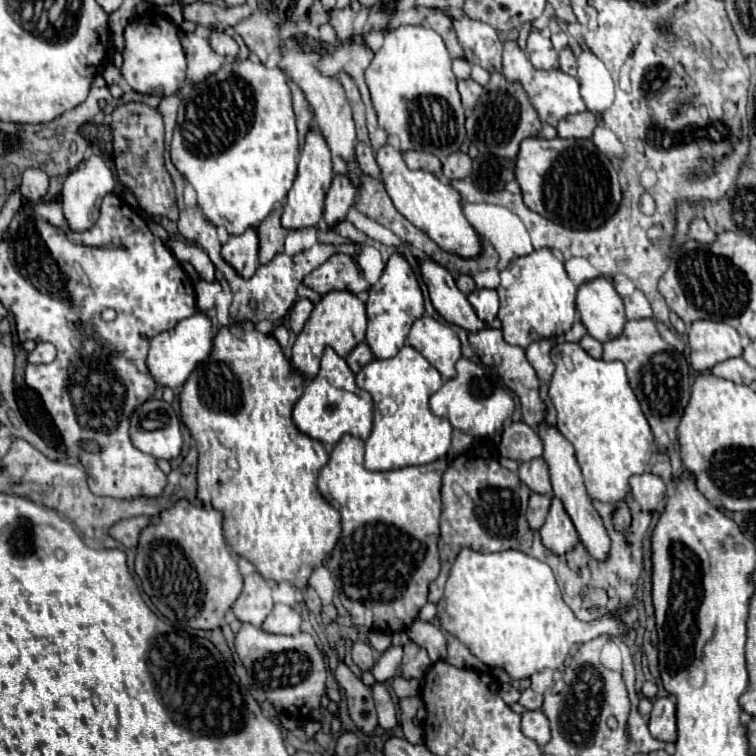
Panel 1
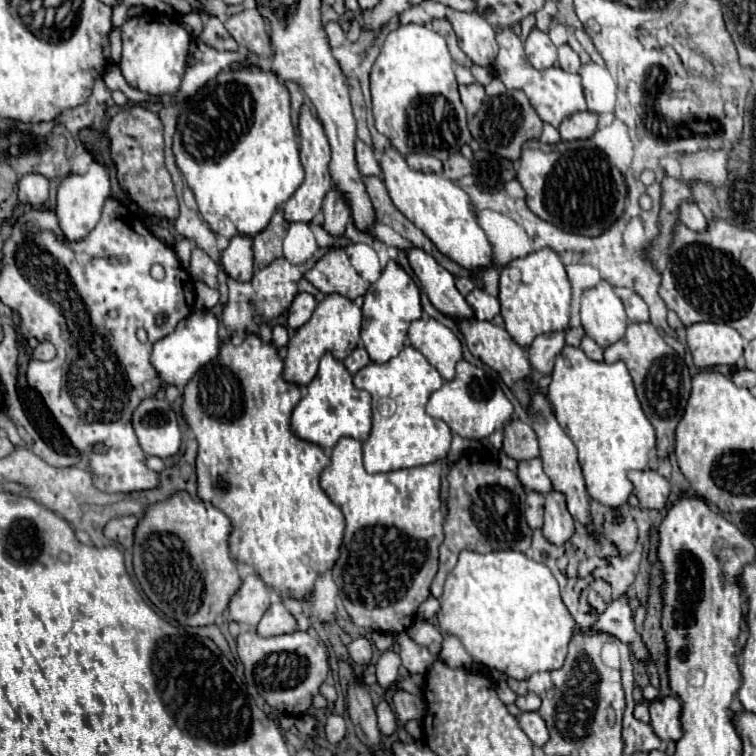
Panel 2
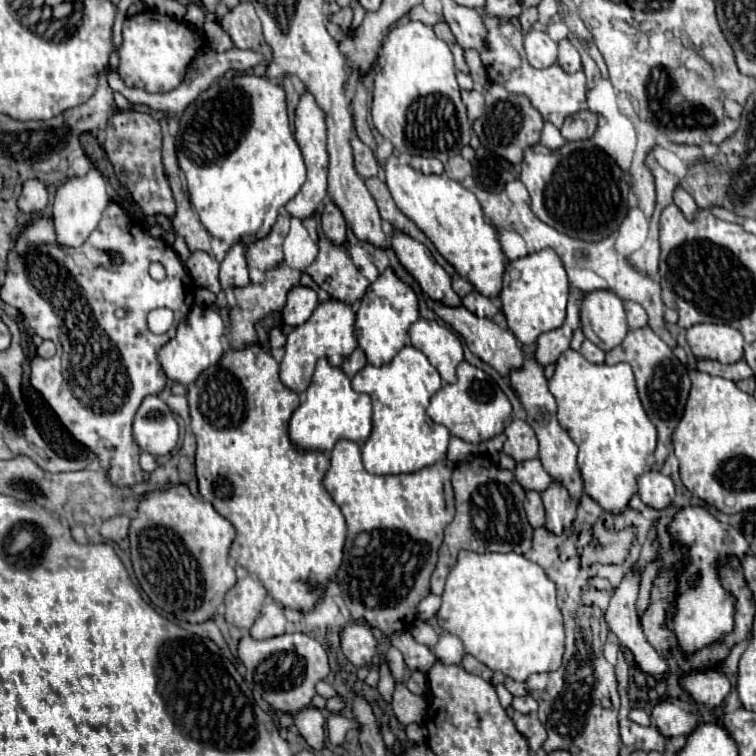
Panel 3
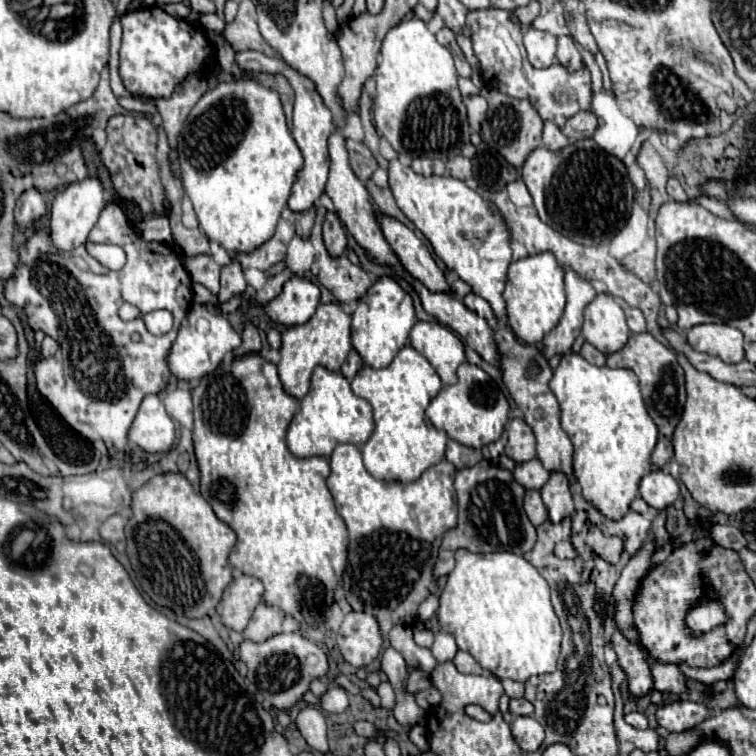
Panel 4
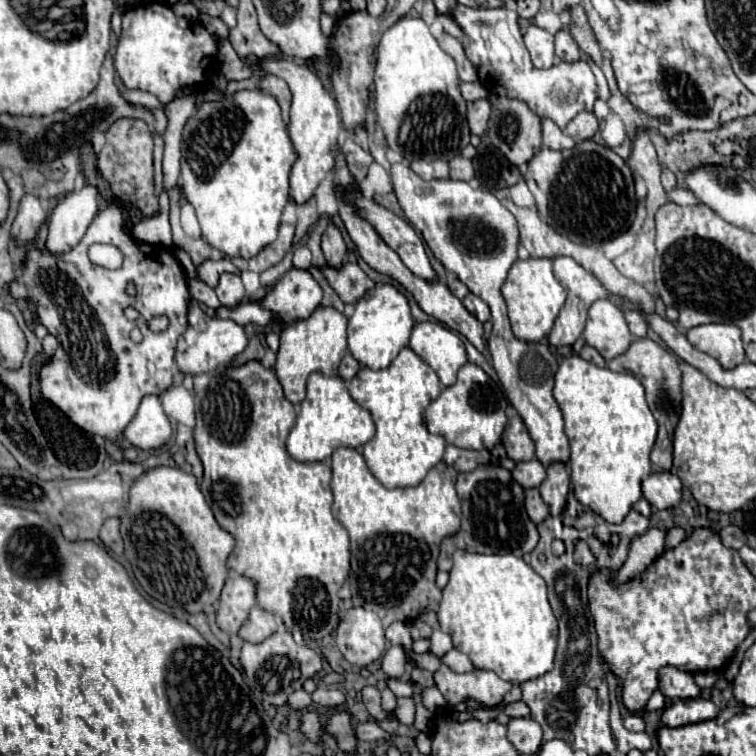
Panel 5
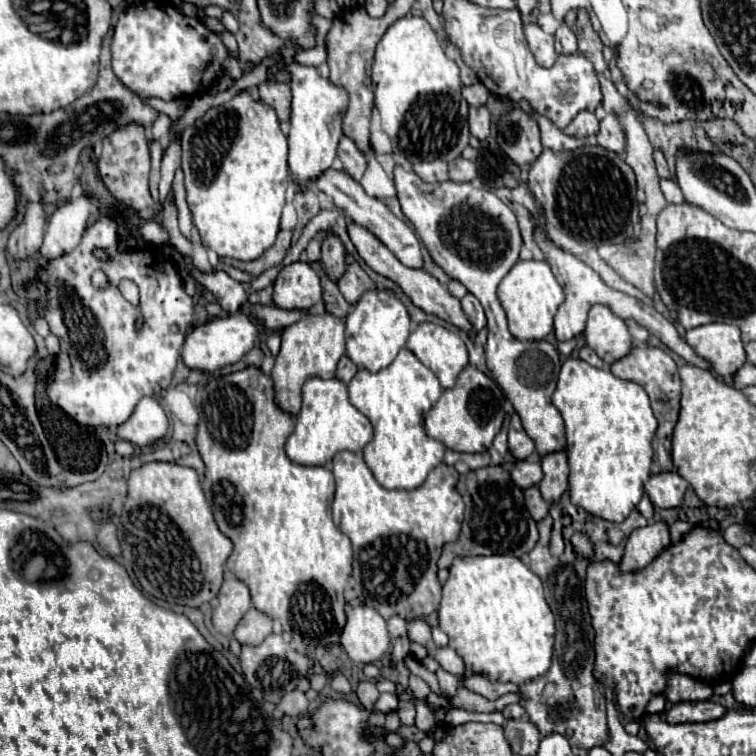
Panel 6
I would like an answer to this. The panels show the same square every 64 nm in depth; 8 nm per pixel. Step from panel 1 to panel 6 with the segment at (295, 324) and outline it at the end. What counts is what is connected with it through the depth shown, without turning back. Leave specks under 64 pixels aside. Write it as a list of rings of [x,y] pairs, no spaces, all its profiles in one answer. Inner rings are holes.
[[[294,262],[286,266],[274,282],[272,294],[274,306],[284,310],[302,310],[310,312],[322,300],[322,288],[318,274],[310,264]]]

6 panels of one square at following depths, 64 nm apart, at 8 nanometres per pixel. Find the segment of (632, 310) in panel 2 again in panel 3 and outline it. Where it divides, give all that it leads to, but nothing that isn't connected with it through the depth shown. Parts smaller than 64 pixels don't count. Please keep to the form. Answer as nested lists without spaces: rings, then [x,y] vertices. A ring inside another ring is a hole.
[[[626,300],[624,302],[624,308],[626,308],[626,316],[628,316],[628,324],[630,328],[642,328],[646,326],[648,322],[648,314],[644,312],[644,308],[632,300]]]

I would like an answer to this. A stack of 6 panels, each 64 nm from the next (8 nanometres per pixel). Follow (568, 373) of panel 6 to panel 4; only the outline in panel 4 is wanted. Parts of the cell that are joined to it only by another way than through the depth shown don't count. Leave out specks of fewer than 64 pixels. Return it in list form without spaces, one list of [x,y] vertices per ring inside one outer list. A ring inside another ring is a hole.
[[[564,354],[560,358],[558,368],[550,380],[550,390],[558,398],[560,404],[560,422],[564,432],[570,436],[576,452],[574,452],[574,476],[582,488],[584,498],[594,504],[604,516],[612,520],[620,520],[630,502],[638,496],[638,482],[644,474],[650,472],[650,454],[656,446],[658,430],[652,418],[646,412],[638,378],[630,368],[608,368],[608,366],[594,366],[586,362],[580,354]]]

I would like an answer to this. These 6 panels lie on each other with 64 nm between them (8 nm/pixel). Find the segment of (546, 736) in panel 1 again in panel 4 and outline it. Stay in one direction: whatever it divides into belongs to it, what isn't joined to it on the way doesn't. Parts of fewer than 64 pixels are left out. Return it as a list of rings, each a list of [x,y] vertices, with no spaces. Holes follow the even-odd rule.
[[[516,716],[512,720],[512,734],[524,752],[534,752],[544,740],[544,728],[534,716]]]

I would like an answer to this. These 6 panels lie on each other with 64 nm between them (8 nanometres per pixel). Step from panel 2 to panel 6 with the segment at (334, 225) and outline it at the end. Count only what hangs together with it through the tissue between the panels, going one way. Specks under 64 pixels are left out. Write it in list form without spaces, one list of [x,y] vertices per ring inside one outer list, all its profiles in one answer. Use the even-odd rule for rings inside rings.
[[[330,232],[322,242],[322,264],[328,270],[328,276],[332,280],[338,280],[344,274],[344,268],[346,268],[344,258],[346,258],[344,244],[334,232]]]

